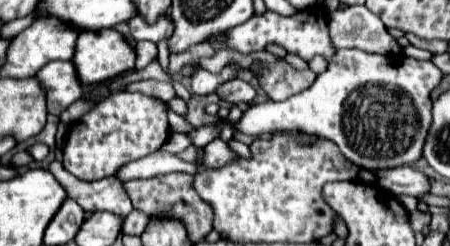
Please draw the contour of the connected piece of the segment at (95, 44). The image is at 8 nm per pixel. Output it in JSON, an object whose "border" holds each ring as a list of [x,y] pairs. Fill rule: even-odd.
{"border":[[[99,29],[99,31],[81,31],[73,55],[73,63],[77,67],[79,79],[83,85],[97,85],[109,79],[115,79],[135,67],[135,49],[127,43],[127,39],[115,29]]]}

